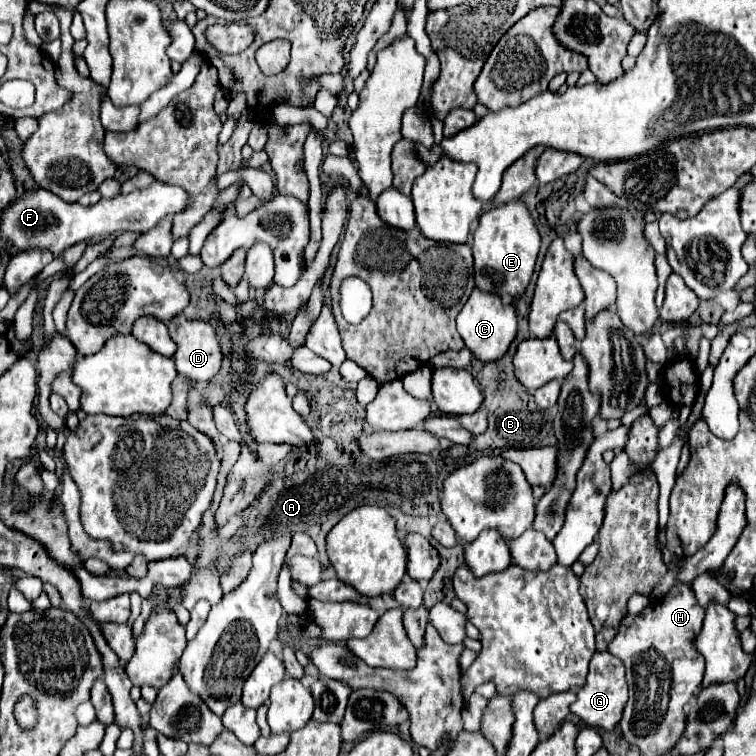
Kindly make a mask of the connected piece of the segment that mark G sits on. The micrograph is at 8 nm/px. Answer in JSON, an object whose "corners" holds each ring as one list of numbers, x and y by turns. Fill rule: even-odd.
{"corners":[[595,653,589,663,587,683,583,687,571,689,577,695,577,701,571,705,571,713,575,713,585,725,595,729,611,731,621,721,623,705,627,703,627,679,623,663,611,653]]}

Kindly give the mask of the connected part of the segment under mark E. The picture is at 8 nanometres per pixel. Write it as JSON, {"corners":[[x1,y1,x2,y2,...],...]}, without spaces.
{"corners":[[521,199,493,207,481,215,479,227,473,233,473,257,475,257,475,285,483,291,497,293,501,297,517,297,527,289,535,271,541,237,537,225]]}

